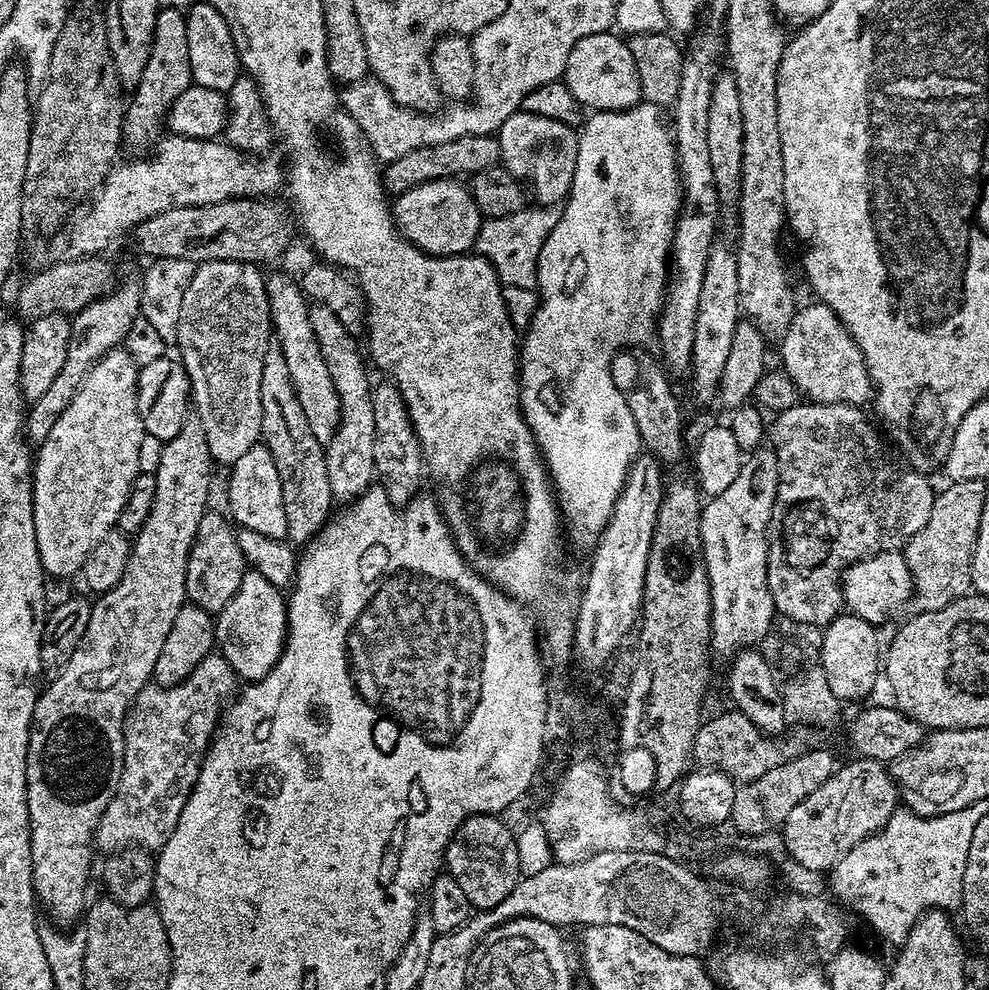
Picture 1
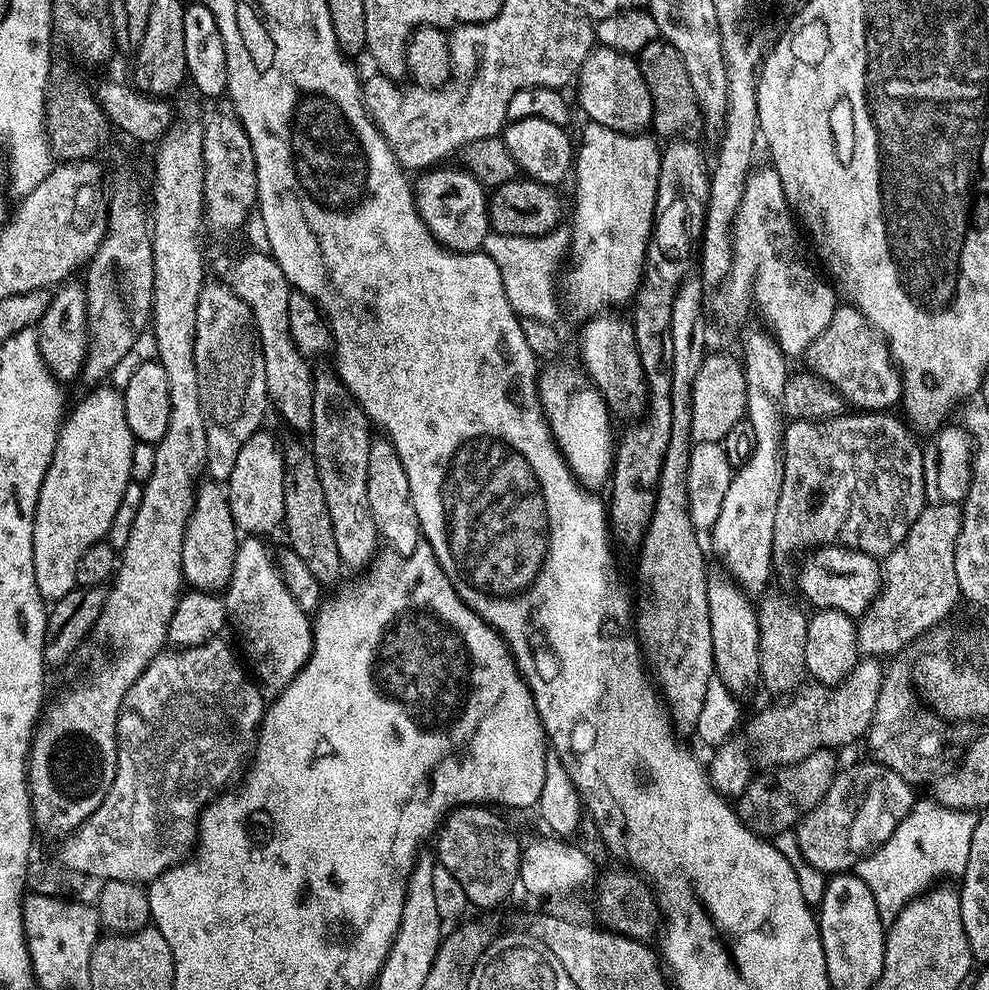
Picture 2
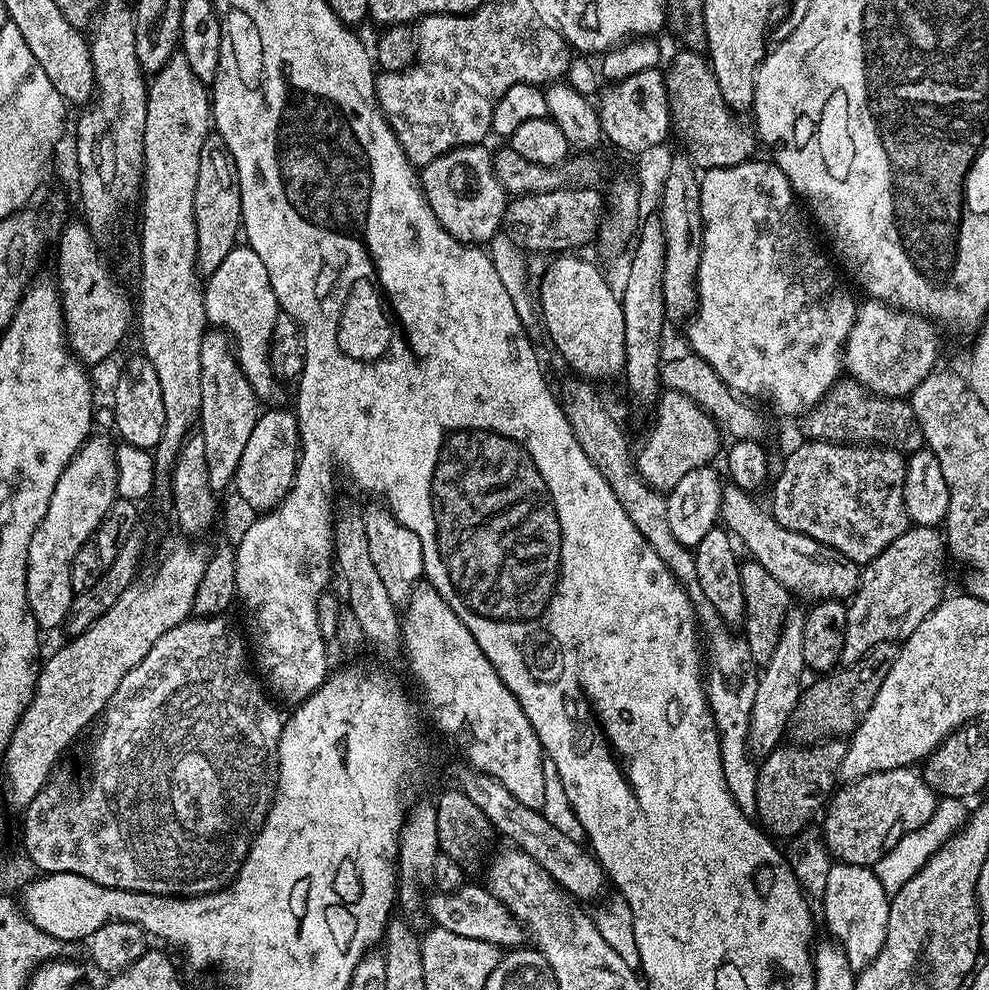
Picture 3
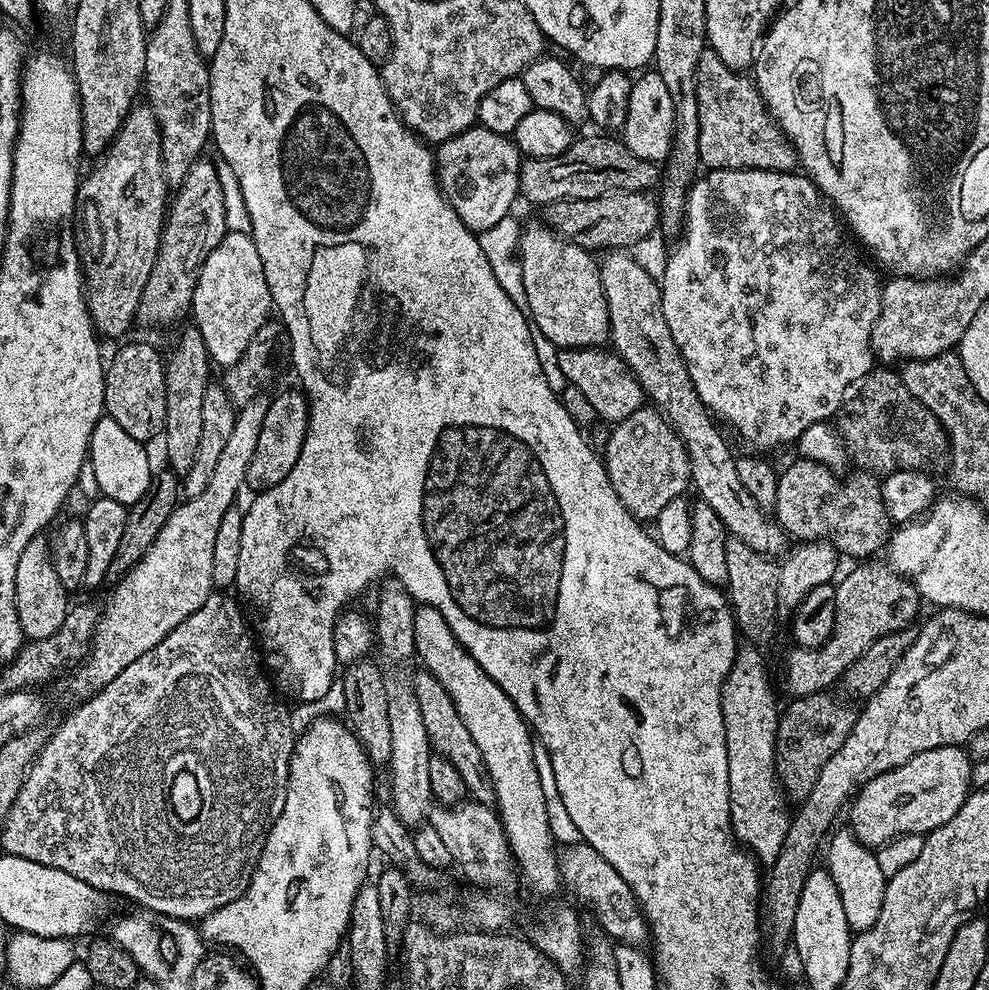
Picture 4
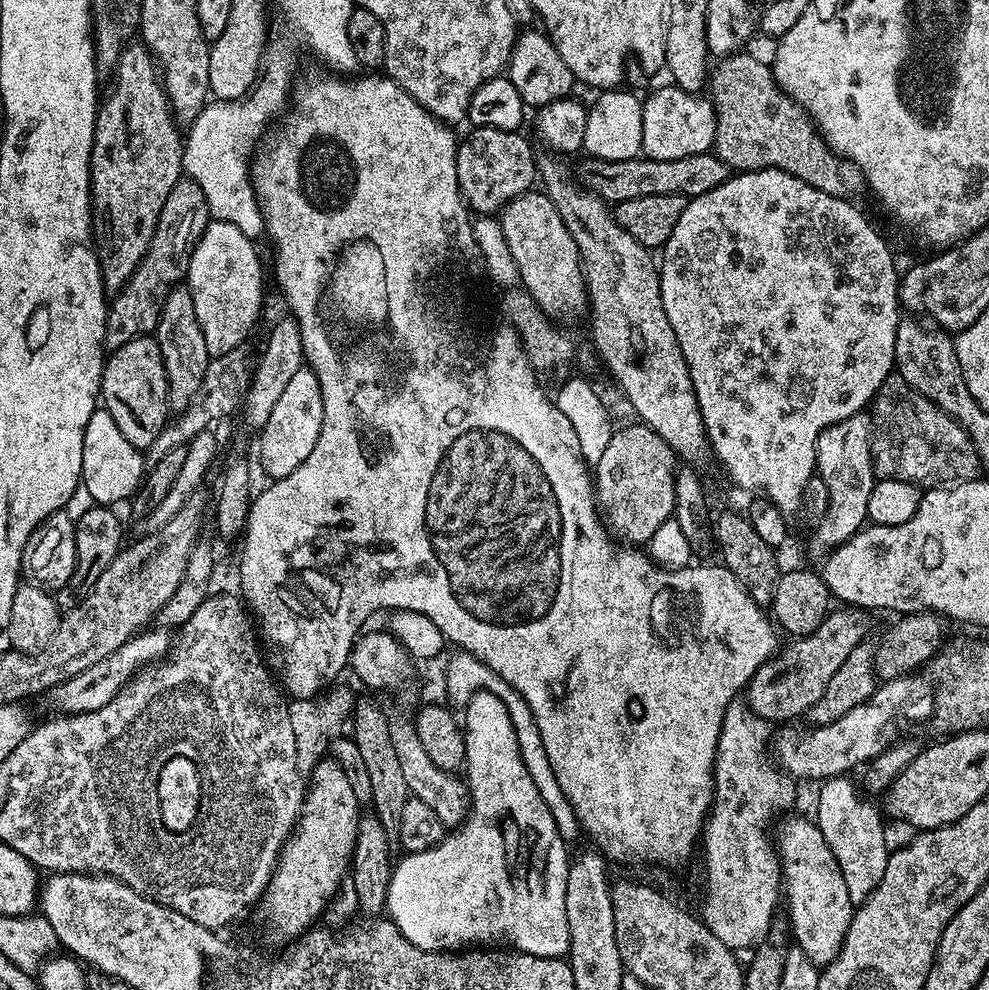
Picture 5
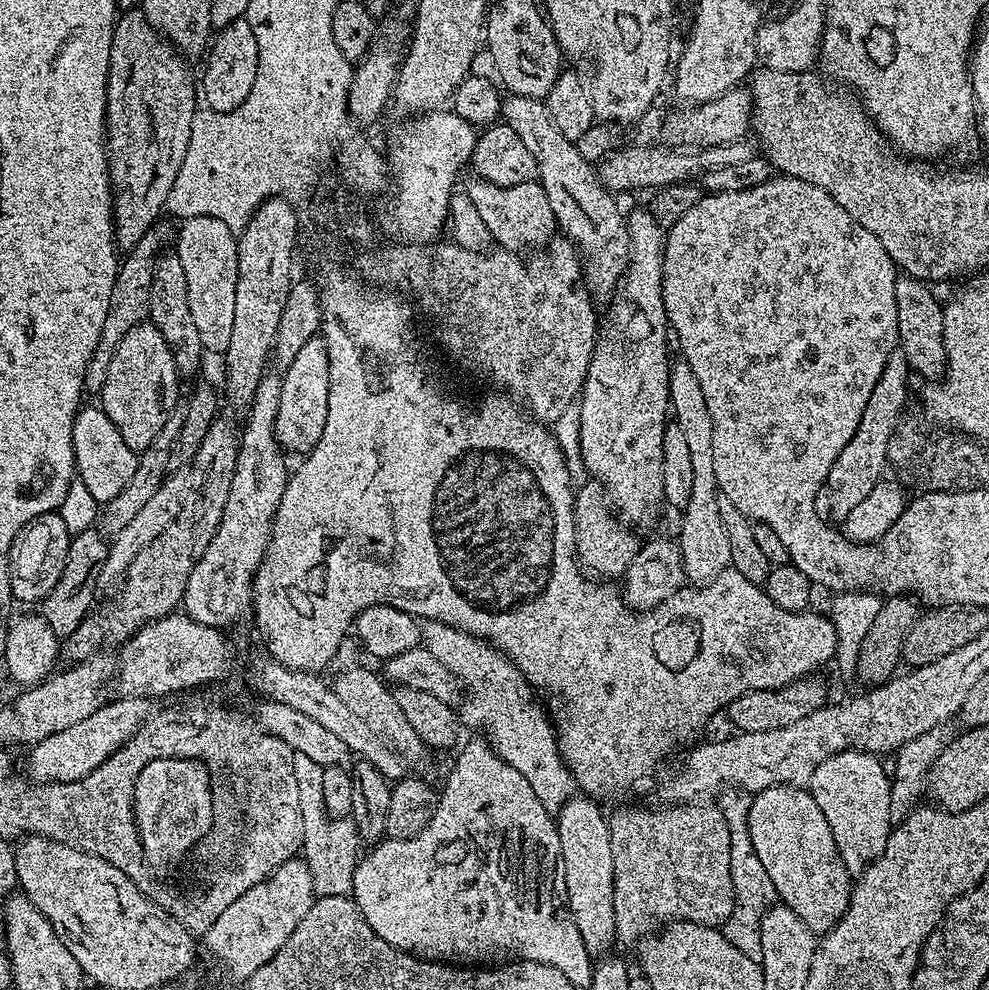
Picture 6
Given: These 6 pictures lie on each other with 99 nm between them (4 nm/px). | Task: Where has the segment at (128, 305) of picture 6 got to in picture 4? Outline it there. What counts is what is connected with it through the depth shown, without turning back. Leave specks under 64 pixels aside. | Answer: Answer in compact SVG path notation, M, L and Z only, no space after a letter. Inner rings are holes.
M201 158L194 162L194 166L190 166L186 178L175 189L167 205L154 270L150 270L150 278L146 278L146 290L142 290L142 298L138 302L136 324L139 327L164 328L191 309L194 286L204 260L228 233L220 169L207 158Z

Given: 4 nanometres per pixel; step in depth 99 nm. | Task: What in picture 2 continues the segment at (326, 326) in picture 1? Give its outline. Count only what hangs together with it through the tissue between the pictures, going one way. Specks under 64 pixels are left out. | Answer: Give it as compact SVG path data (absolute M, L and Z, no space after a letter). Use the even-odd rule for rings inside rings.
M324 368L313 375L312 426L310 451L316 462L318 478L325 495L326 510L333 523L334 541L345 569L364 570L377 555L378 533L366 498L366 482L370 466L370 446L374 432L360 405L348 395L348 389L333 369Z

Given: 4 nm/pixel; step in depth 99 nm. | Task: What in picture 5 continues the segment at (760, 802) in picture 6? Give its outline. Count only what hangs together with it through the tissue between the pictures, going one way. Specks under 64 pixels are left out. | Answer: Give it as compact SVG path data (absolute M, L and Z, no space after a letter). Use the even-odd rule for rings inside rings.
M791 816L784 818L789 820L781 819L780 829L778 824L774 832L786 904L788 900L786 919L795 947L802 949L810 962L823 966L834 962L842 950L854 905L850 902L850 890L846 890L846 882L842 879L842 866L838 866L838 858L834 858L834 850L830 850L826 838L822 838L822 830L815 819Z

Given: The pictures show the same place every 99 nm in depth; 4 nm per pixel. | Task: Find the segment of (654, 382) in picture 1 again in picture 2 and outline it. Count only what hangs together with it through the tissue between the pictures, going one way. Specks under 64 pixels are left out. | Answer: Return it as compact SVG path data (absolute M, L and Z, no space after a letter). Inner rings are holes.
M596 314L584 324L580 332L580 360L593 388L602 394L604 403L617 417L636 418L645 411L648 387L644 381L642 362L634 338L631 319L612 314ZM617 412L617 413L616 413ZM637 415L637 416L636 416Z

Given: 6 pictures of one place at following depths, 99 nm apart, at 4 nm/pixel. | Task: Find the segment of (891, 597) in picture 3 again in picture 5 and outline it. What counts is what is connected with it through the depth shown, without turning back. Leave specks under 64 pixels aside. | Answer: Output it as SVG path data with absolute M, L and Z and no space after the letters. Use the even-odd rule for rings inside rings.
M864 610L829 611L827 618L808 636L793 639L779 649L750 678L746 689L746 703L758 718L769 722L792 722L795 716L803 717L822 698L826 685L834 673L846 662L854 646L865 643L868 636L868 616Z

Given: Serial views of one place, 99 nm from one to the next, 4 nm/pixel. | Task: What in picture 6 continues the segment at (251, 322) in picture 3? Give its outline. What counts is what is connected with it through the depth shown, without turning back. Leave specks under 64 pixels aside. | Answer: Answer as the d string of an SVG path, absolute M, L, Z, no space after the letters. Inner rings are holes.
M189 216L174 236L174 251L186 269L186 286L190 293L190 315L202 338L205 353L222 354L230 346L230 334L234 331L234 296L238 290L237 237L218 218Z

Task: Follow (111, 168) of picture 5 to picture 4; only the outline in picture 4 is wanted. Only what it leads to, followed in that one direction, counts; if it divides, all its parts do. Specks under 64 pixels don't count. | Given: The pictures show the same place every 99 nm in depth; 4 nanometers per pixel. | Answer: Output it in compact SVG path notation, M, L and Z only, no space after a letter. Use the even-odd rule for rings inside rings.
M137 103L129 110L108 149L93 164L96 165L92 173L89 176L87 173L76 189L72 238L78 250L80 270L84 273L84 301L88 313L97 333L107 338L120 336L136 324L138 302L142 298L142 290L146 290L146 278L150 278L150 270L154 270L160 249L160 232L166 219L166 205L170 200L170 185L162 166L160 127L147 103Z

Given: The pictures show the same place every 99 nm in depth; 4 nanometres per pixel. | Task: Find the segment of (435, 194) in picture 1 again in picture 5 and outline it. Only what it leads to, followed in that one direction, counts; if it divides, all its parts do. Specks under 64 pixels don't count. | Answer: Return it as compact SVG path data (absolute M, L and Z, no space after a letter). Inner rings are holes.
M473 127L471 131L456 146L460 195L473 213L496 214L515 196L521 196L537 183L538 160L537 157L532 157L532 148L528 145L527 138L520 136L519 131L477 127Z

